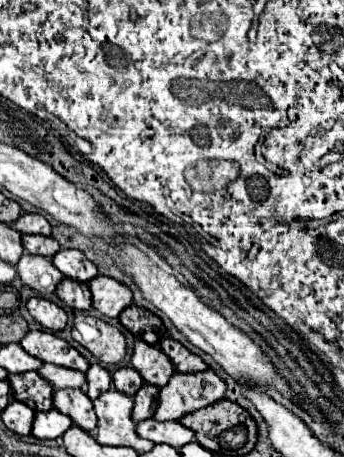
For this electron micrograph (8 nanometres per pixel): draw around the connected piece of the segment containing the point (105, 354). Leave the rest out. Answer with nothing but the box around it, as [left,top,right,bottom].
[72,313,126,363]

